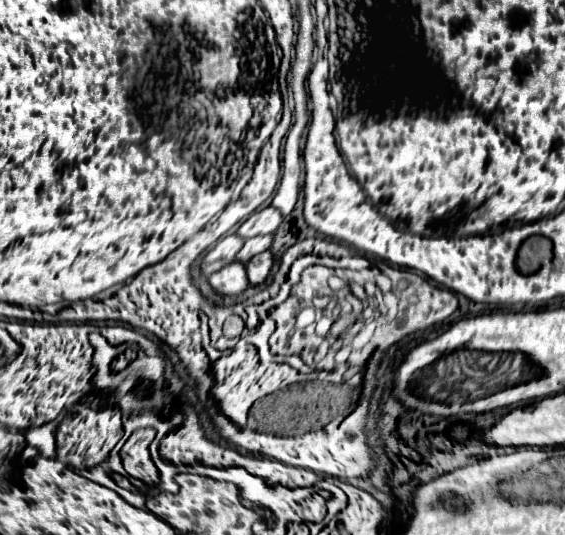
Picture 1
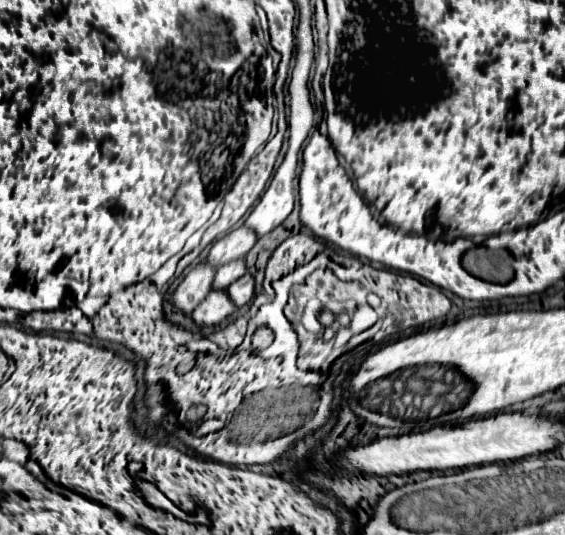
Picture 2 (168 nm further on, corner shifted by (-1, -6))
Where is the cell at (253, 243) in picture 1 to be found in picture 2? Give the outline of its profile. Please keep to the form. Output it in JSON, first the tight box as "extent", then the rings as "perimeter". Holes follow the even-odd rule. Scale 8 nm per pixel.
{"extent":[212,260,246,290],"perimeter":[[[236,260],[232,264],[226,264],[222,268],[216,270],[216,276],[214,276],[214,284],[212,284],[212,290],[214,288],[228,288],[234,280],[238,280],[240,276],[246,274],[246,264],[244,260]]]}

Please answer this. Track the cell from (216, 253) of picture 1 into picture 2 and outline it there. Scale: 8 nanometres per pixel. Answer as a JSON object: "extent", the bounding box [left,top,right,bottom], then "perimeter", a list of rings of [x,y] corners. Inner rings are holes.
{"extent":[172,262,216,316],"perimeter":[[[200,262],[190,274],[180,282],[180,286],[172,292],[172,304],[186,316],[206,298],[206,292],[210,292],[212,278],[216,270],[204,262]]]}

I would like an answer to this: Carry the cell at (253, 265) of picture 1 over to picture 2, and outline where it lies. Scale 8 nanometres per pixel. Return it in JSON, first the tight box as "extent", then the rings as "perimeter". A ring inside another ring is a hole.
{"extent":[226,274,254,308],"perimeter":[[[244,274],[240,280],[236,280],[234,284],[228,286],[226,294],[230,296],[230,300],[234,300],[236,308],[244,306],[254,296],[254,278],[250,274]]]}

